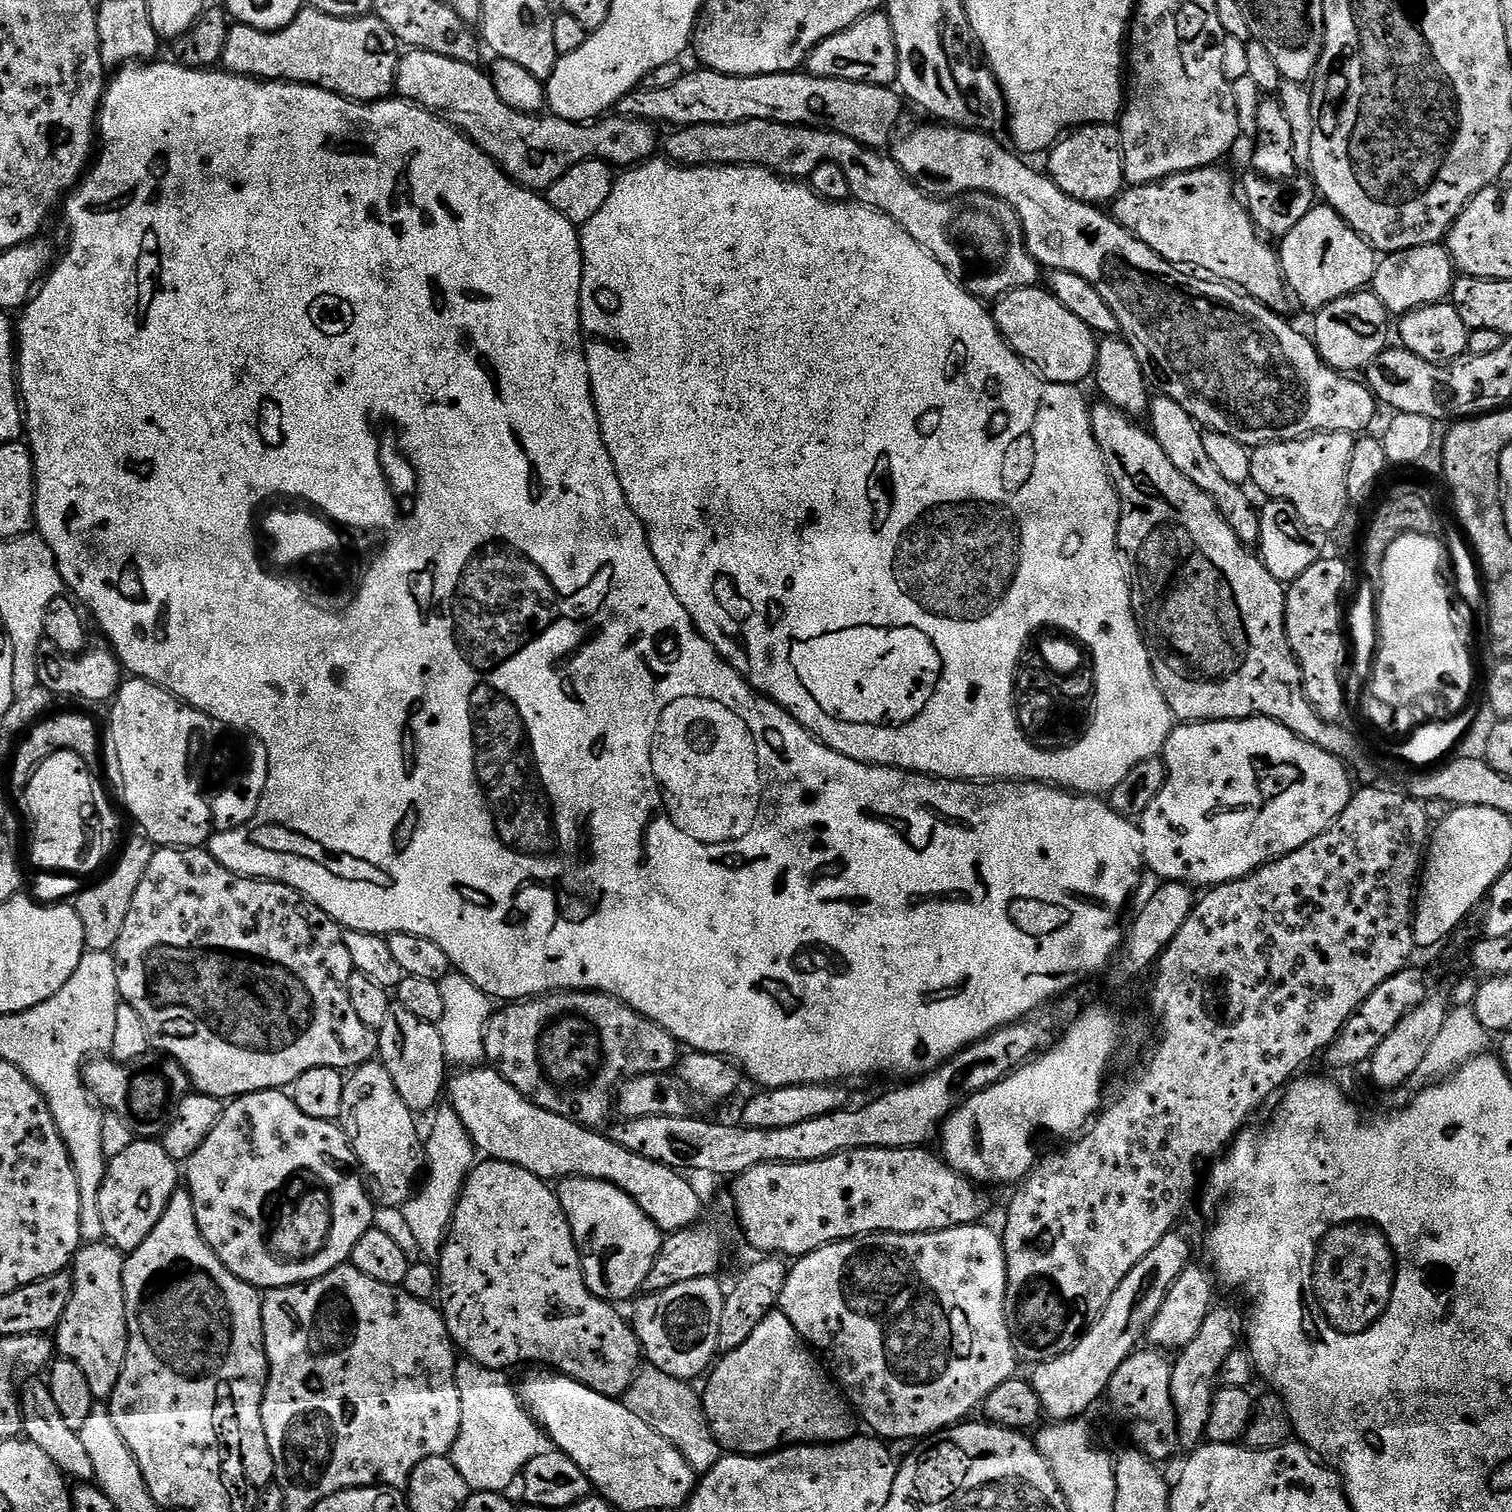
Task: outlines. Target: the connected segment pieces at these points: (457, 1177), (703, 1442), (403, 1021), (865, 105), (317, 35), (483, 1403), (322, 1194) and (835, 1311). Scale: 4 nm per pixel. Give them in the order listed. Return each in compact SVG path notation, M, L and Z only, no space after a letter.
M451 1106L444 1107L435 1113L437 1116L432 1124L432 1133L429 1136L427 1133L426 1136L428 1185L424 1189L421 1187L403 1207L411 1233L418 1242L421 1257L428 1262L440 1259L440 1251L444 1249L444 1244L448 1240L448 1230L452 1227L452 1216L456 1213L460 1192L464 1189L468 1175L472 1173L478 1160L478 1149L473 1144L466 1126L462 1126L462 1118L458 1118L458 1114Z
M648 1366L636 1373L636 1381L628 1387L622 1397L622 1402L646 1426L650 1426L662 1438L666 1438L690 1462L697 1474L709 1472L722 1455L720 1443L708 1419L704 1417L704 1405L699 1391L692 1389L693 1385L686 1380L679 1380L662 1370Z
M393 1002L386 1023L378 1030L378 1060L386 1066L390 1078L394 1078L394 1086L411 1112L431 1113L441 1103L440 1096L442 1100L446 1092L446 1057L437 1025L422 1022L406 1006Z
M703 66L697 69L697 72L685 71L684 76L678 78L674 86L666 86L666 90L654 90L643 86L637 88L635 92L626 94L617 102L615 111L621 116L630 116L633 120L647 120L653 126L672 124L673 129L689 128L699 124L741 124L747 120L802 124L805 128L829 128L846 138L854 138L854 142L877 150L887 149L893 143L892 124L898 123L900 115L904 112L905 101L901 93L883 84L818 78L811 76L807 70L757 76L731 76Z
M305 7L290 22L290 26L277 32L263 32L254 26L233 23L226 34L226 46L222 50L222 68L236 76L251 76L262 80L279 80L290 84L309 84L357 102L386 100L393 95L396 86L396 67L400 65L401 45L396 36L376 15L358 18L334 18L318 10Z
M467 1358L456 1365L456 1381L462 1398L462 1426L450 1458L472 1492L507 1493L507 1488L521 1479L524 1468L534 1457L554 1448L543 1428L524 1407L517 1385L512 1385L508 1376L507 1371L487 1368Z
M274 1088L237 1096L225 1107L218 1120L218 1126L210 1130L206 1142L202 1142L202 1146L198 1146L198 1150L194 1150L192 1157L186 1161L186 1190L194 1202L194 1218L202 1238L208 1243L210 1250L214 1250L222 1266L230 1270L230 1274L257 1290L271 1290L289 1288L295 1284L308 1284L311 1280L330 1274L330 1270L340 1267L341 1264L349 1263L354 1246L358 1246L358 1238L362 1238L362 1234L366 1234L368 1229L373 1227L374 1200L370 1192L364 1189L365 1177L358 1171L356 1152L352 1148L349 1133L344 1133L340 1126L339 1123L330 1120L319 1120L310 1118L310 1114L302 1114L302 1110L298 1110L287 1091Z
M977 1222L941 1232L914 1234L875 1232L872 1236L858 1236L854 1240L840 1240L837 1244L822 1246L810 1254L799 1257L789 1267L788 1277L782 1286L779 1311L784 1312L786 1318L790 1318L794 1330L798 1330L804 1343L819 1353L827 1371L842 1389L849 1405L855 1409L863 1423L865 1420L877 1432L873 1433L881 1441L916 1439L919 1441L921 1438L939 1434L949 1426L955 1426L965 1418L971 1417L968 1415L975 1408L977 1411L986 1397L994 1390L998 1390L998 1386L1002 1386L1002 1382L1017 1375L1016 1343L1012 1340L1012 1329L1008 1318L1008 1258L1004 1253L1001 1233L997 1229L995 1232L994 1229L987 1228L986 1225L987 1223Z

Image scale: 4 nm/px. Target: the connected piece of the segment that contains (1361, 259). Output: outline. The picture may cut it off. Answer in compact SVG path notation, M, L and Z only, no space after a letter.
M1314 206L1279 241L1278 255L1291 295L1311 310L1325 308L1343 296L1365 291L1371 285L1378 253L1333 208Z

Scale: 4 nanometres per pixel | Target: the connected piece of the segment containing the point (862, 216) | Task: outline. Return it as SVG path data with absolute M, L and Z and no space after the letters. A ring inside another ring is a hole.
M649 158L643 164L621 171L610 190L610 198L590 222L579 229L580 249L584 255L582 286L580 287L580 327L584 333L584 353L592 383L592 400L596 403L602 438L608 447L618 482L622 482L622 494L630 502L634 514L642 522L648 535L654 558L666 574L666 582L674 590L678 602L686 606L697 630L716 648L716 653L727 660L757 692L768 697L779 708L785 708L821 744L833 748L846 758L854 758L863 764L877 764L887 768L901 768L907 772L921 772L935 776L937 780L962 780L965 782L995 782L997 780L1035 780L1037 784L1050 784L1077 794L1108 794L1138 766L1152 756L1160 756L1166 738L1172 733L1174 717L1152 669L1152 659L1136 623L1132 609L1132 586L1130 572L1122 559L1118 530L1120 529L1120 497L1108 477L1104 455L1094 438L1092 414L1089 401L1084 401L1081 389L1075 384L1055 384L1037 374L1000 335L991 311L988 312L977 297L971 296L938 261L935 260L902 226L898 226L877 208L867 208L859 202L836 203L825 200L807 183L797 182L762 168L759 164L698 164L681 166L667 158ZM1045 625L1071 628L1084 636L1096 652L1100 664L1100 714L1096 716L1085 744L1072 751L1072 760L1066 757L1057 760L1034 760L1026 756L1030 750L1025 735L1017 730L1008 718L1008 692L1012 692L1012 664L1016 664L1016 652L1024 636L1032 628Z

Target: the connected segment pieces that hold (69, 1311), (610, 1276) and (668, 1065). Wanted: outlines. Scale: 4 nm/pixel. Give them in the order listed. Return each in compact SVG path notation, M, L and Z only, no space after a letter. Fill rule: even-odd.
M107 1242L84 1244L70 1265L70 1302L54 1330L54 1348L63 1359L73 1360L90 1382L93 1401L109 1399L118 1386L128 1353L128 1319L124 1297L125 1253Z
M570 1176L559 1181L554 1191L570 1222L588 1289L599 1300L631 1301L643 1289L660 1253L662 1233L656 1223L621 1188L605 1180Z
M561 990L519 1002L512 1002L501 1008L504 1008L501 1012L500 1009L493 1011L492 1017L488 1020L488 1029L484 1035L484 1054L487 1063L494 1066L496 1071L501 1072L527 1100L534 1102L542 1110L562 1114L562 1118L570 1118L574 1122L583 1124L585 1128L599 1129L601 1127L600 1123L611 1112L614 1112L614 1101L618 1095L618 1089L625 1080L633 1080L636 1076L645 1076L651 1072L671 1073L678 1064L678 1055L676 1056L678 1041L669 1032L662 1030L662 1026L658 1026L652 1020L638 1014L629 1004L623 1004L619 996L607 996L604 992Z

